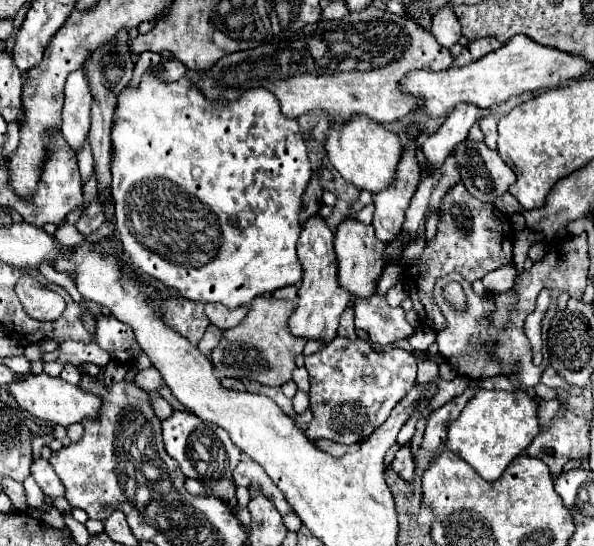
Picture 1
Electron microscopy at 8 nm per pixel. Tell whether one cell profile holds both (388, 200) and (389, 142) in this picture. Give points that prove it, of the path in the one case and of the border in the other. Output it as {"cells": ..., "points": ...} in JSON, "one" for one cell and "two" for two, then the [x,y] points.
{"cells":"two","points":[[373,195],[382,193],[382,190],[387,190],[390,186],[393,186],[404,147]]}

